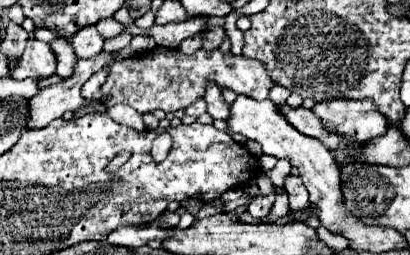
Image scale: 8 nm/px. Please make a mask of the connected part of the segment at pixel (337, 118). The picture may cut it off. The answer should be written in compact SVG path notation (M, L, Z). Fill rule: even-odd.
M369 99L323 101L313 107L313 113L323 121L325 129L345 135L355 143L365 143L373 137L379 137L387 129L387 119Z

